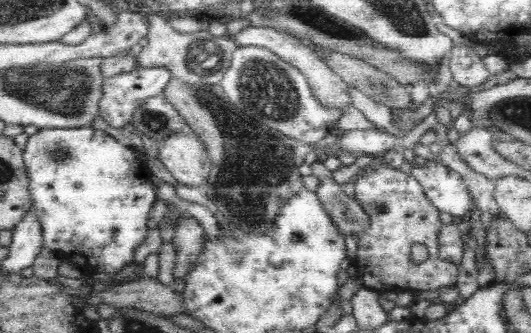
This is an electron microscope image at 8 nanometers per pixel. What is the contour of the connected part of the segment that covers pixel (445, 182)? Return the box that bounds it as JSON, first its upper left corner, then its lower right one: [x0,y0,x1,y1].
[409,162,476,218]

